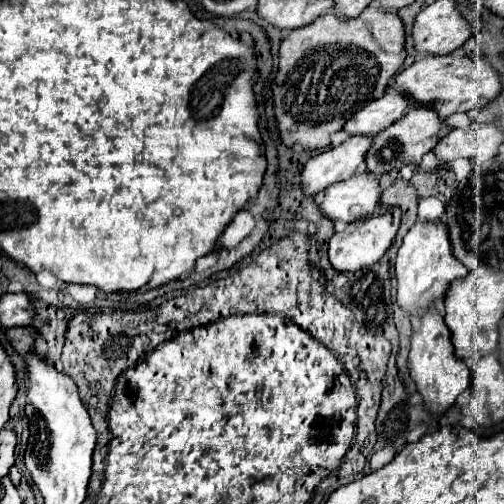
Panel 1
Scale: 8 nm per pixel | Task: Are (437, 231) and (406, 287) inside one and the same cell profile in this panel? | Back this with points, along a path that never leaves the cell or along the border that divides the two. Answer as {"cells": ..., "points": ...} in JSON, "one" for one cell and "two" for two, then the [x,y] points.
{"cells":"one","points":[[410,278]]}

